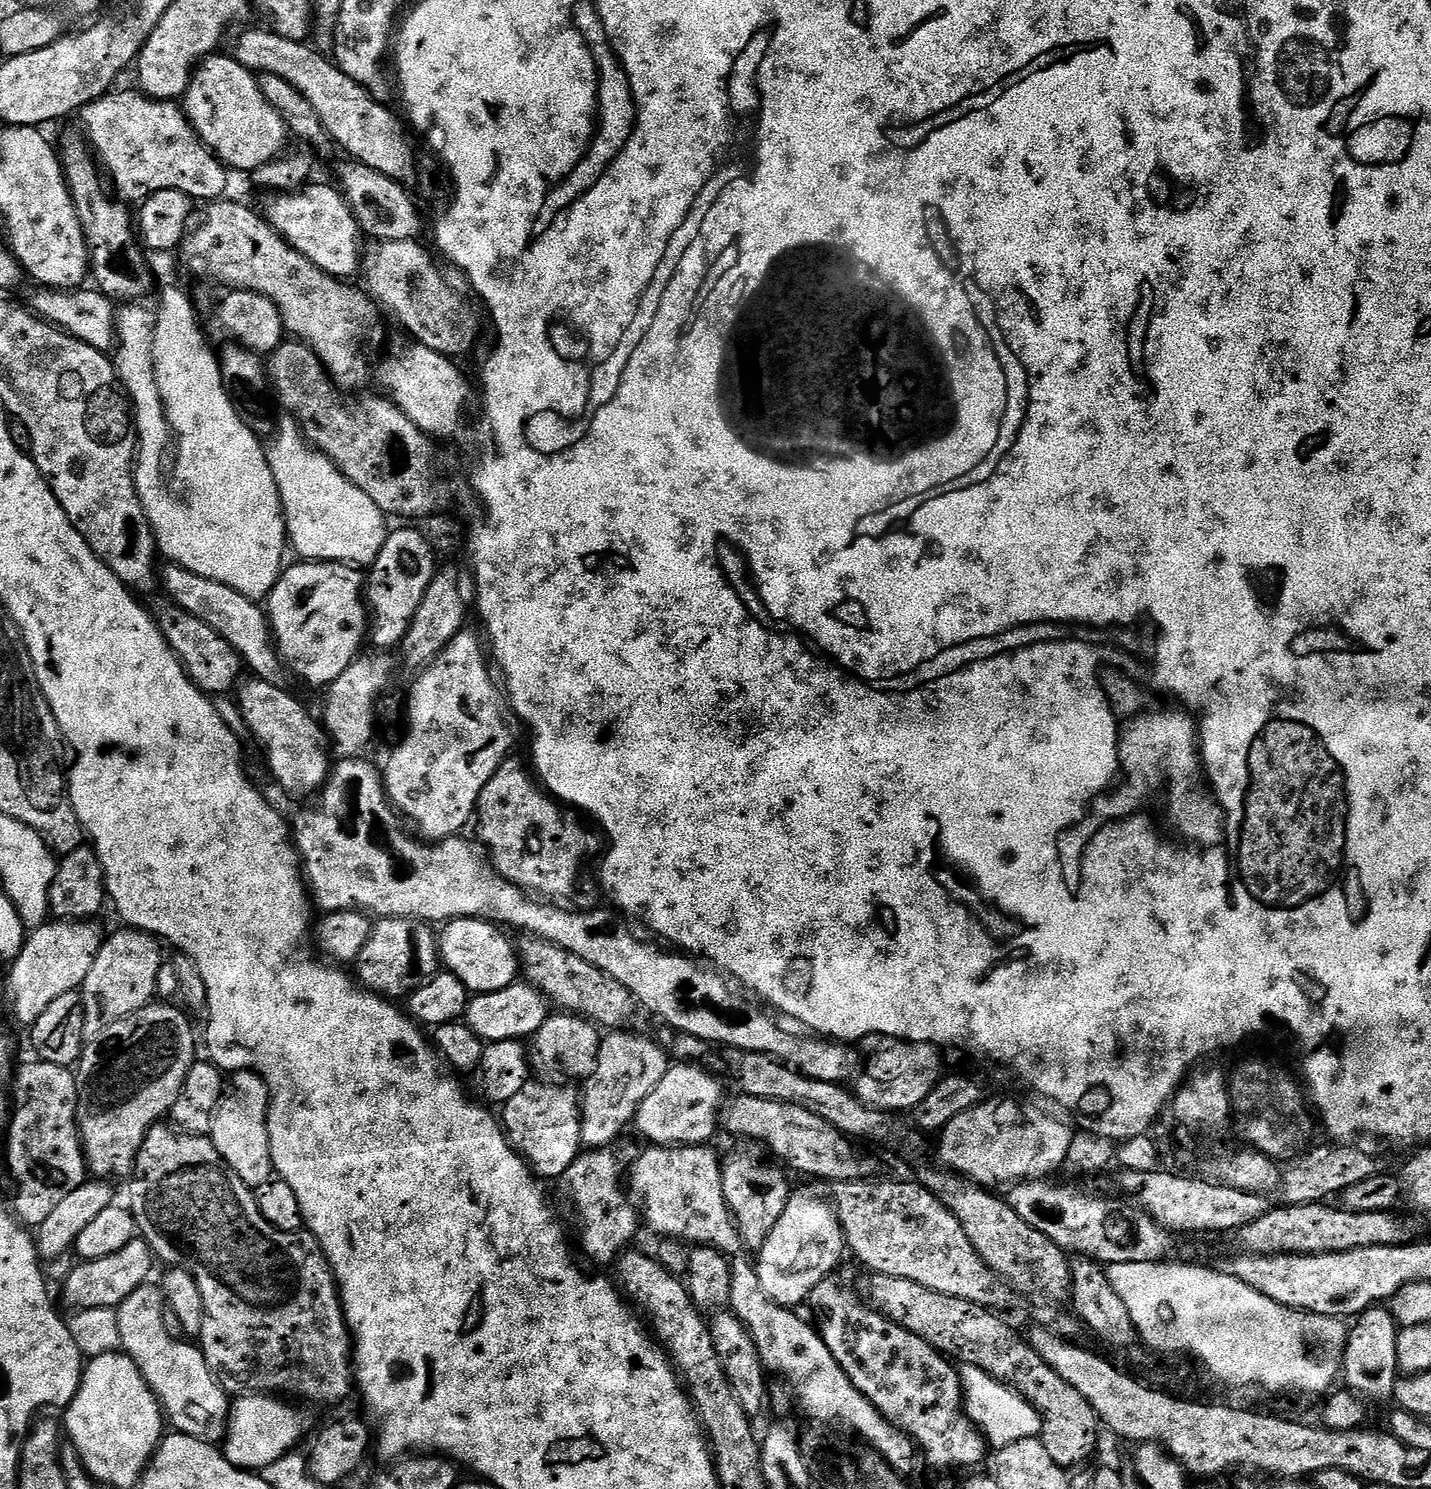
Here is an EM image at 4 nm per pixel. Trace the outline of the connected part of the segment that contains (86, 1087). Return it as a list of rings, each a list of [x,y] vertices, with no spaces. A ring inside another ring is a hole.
[[[172,1002],[147,1004],[142,1010],[134,1010],[134,1014],[106,1026],[85,1043],[75,1069],[78,1086],[76,1125],[80,1131],[80,1144],[84,1147],[86,1168],[93,1177],[131,1177],[136,1167],[136,1155],[149,1129],[163,1121],[171,1113],[174,1102],[178,1102],[186,1074],[198,1059],[198,1036],[192,1033],[193,1021],[187,1011],[179,1010]]]

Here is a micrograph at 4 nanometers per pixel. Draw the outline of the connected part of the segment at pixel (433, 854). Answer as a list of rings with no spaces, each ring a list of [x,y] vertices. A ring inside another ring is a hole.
[[[368,758],[337,759],[335,763],[331,765],[328,773],[328,781],[326,781],[324,787],[320,789],[318,795],[315,797],[314,803],[316,803],[316,805],[314,805],[313,808],[302,809],[301,812],[297,814],[296,821],[294,819],[291,821],[290,832],[294,837],[296,851],[300,853],[302,876],[306,881],[306,887],[310,893],[311,899],[314,901],[315,907],[319,909],[319,911],[321,908],[321,913],[358,911],[371,914],[376,918],[383,918],[385,916],[408,916],[412,920],[419,920],[421,922],[433,922],[432,920],[440,920],[439,922],[447,922],[449,920],[486,920],[497,926],[509,924],[512,928],[521,928],[524,934],[527,934],[529,937],[549,940],[550,943],[558,945],[559,948],[564,948],[570,954],[578,954],[578,958],[590,962],[590,966],[598,966],[598,970],[610,974],[610,978],[614,978],[614,982],[622,982],[622,986],[626,986],[626,990],[630,990],[630,994],[636,999],[637,1005],[639,1005],[641,1009],[646,1008],[660,1019],[665,1020],[665,1022],[672,1027],[671,1031],[673,1033],[685,1032],[694,1038],[704,1040],[710,1046],[724,1044],[723,1047],[725,1049],[737,1048],[743,1052],[765,1052],[768,1056],[775,1056],[777,1060],[783,1060],[784,1063],[788,1064],[790,1067],[798,1069],[802,1075],[810,1077],[811,1080],[821,1080],[822,1082],[835,1084],[845,1079],[843,1076],[848,1072],[848,1056],[844,1053],[845,1045],[843,1043],[833,1042],[815,1034],[803,1034],[804,1036],[799,1036],[798,1033],[791,1032],[788,1028],[783,1028],[783,1026],[779,1024],[781,1021],[777,1019],[771,1011],[765,1010],[759,1003],[749,999],[747,995],[744,995],[745,997],[739,996],[739,994],[732,989],[732,987],[734,987],[733,981],[729,979],[727,975],[705,966],[699,959],[693,958],[683,951],[668,950],[672,952],[663,952],[662,949],[655,948],[654,945],[647,944],[644,940],[639,940],[622,921],[616,920],[617,913],[613,911],[611,907],[608,907],[609,909],[596,908],[593,912],[567,912],[564,908],[555,908],[555,906],[552,905],[555,903],[545,902],[540,898],[533,898],[525,889],[521,888],[519,884],[512,884],[509,880],[504,880],[503,877],[496,872],[496,869],[489,863],[490,859],[487,851],[485,851],[475,839],[472,839],[473,841],[463,840],[465,837],[457,834],[451,836],[449,840],[425,842],[415,835],[412,835],[413,837],[407,836],[407,834],[404,833],[403,826],[400,825],[400,823],[402,823],[401,817],[389,801],[388,790],[384,786],[384,777],[381,769],[379,767],[375,768],[375,766],[368,761]]]

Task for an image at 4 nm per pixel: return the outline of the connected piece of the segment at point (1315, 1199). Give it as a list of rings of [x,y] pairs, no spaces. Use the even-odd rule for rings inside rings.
[[[1340,1146],[1336,1148],[1316,1148],[1313,1152],[1305,1151],[1303,1154],[1297,1155],[1295,1159],[1285,1167],[1282,1172],[1282,1179],[1278,1189],[1279,1195],[1284,1195],[1283,1203],[1290,1204],[1319,1204],[1327,1201],[1327,1196],[1335,1194],[1343,1194],[1347,1188],[1354,1186],[1358,1182],[1362,1182],[1371,1176],[1381,1175],[1385,1171],[1384,1164],[1380,1160],[1372,1160],[1372,1156],[1368,1152],[1363,1152],[1360,1148],[1344,1148],[1348,1146]]]

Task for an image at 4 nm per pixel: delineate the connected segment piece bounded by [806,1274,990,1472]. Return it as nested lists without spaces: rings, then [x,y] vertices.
[[[839,1275],[826,1277],[808,1295],[807,1307],[816,1308],[816,1320],[820,1337],[830,1346],[830,1354],[846,1370],[846,1374],[866,1398],[916,1444],[919,1455],[932,1468],[948,1472],[951,1468],[972,1468],[980,1464],[990,1452],[990,1445],[983,1432],[967,1414],[964,1406],[964,1386],[955,1364],[945,1353],[940,1352],[930,1342],[903,1328],[901,1324],[888,1319],[882,1312],[876,1312],[848,1284],[840,1284]]]

